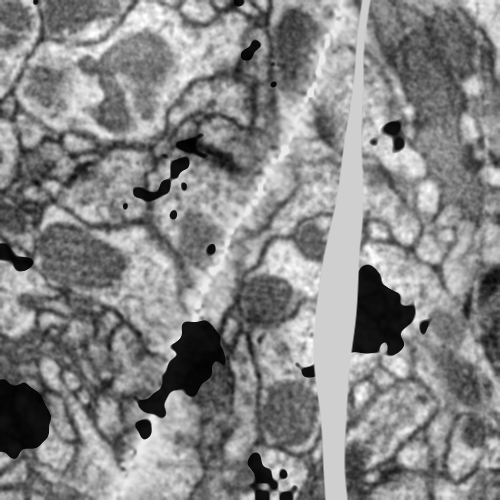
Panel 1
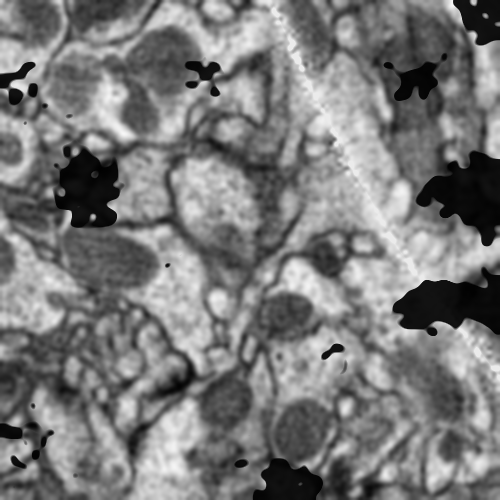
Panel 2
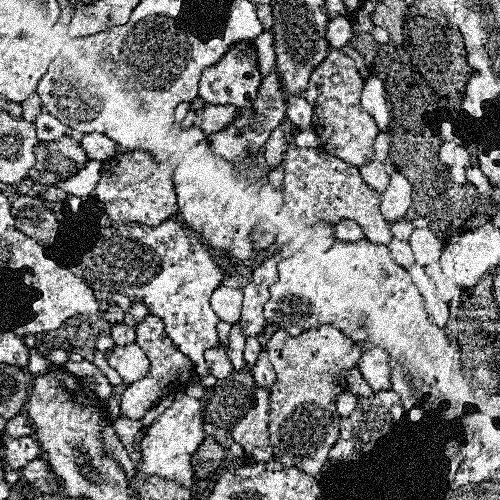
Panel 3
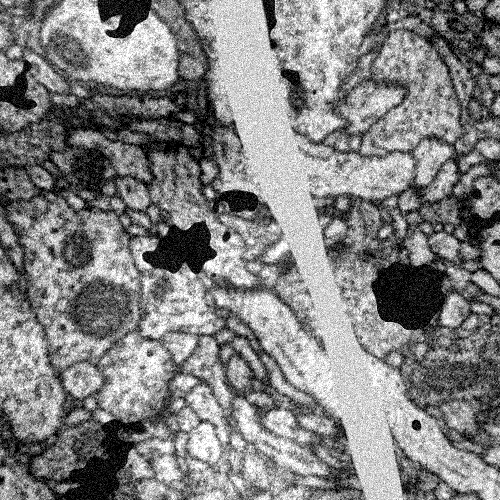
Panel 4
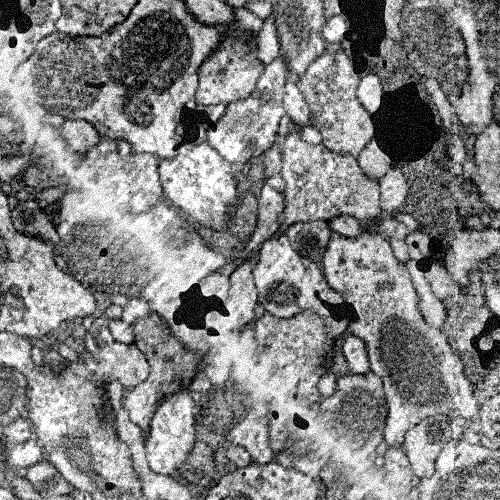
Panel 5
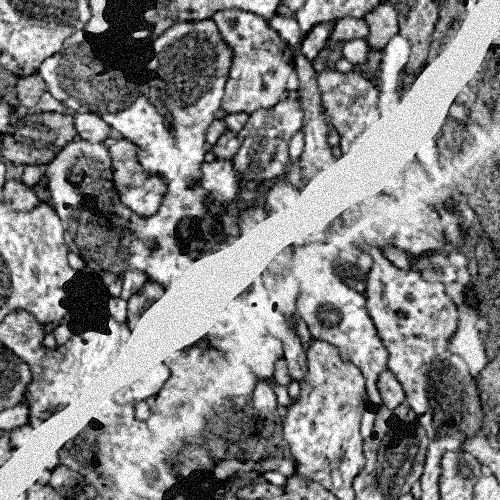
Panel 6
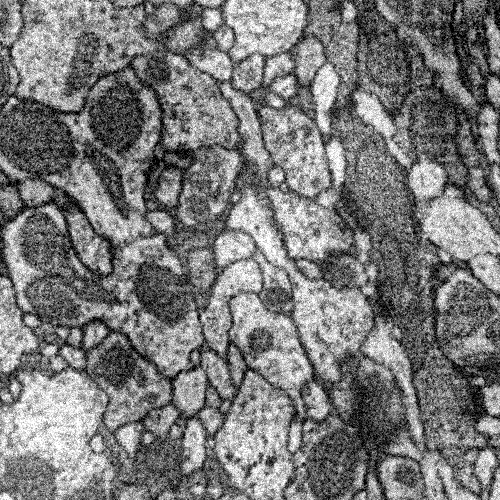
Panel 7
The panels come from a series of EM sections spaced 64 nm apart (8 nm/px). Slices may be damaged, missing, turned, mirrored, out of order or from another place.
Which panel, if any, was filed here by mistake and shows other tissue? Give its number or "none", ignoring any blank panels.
4

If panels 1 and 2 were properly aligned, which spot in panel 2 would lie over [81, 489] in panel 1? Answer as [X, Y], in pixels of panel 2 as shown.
[93, 487]

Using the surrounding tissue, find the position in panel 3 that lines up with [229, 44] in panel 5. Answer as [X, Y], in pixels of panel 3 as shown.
[229, 47]

